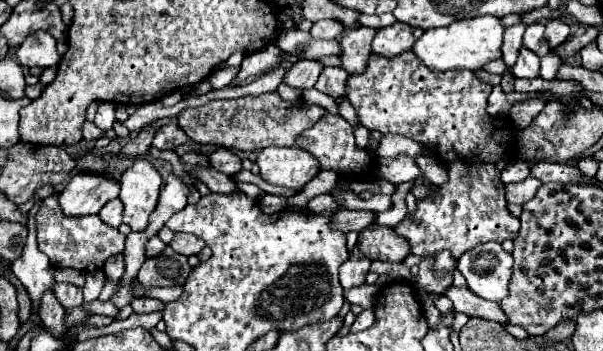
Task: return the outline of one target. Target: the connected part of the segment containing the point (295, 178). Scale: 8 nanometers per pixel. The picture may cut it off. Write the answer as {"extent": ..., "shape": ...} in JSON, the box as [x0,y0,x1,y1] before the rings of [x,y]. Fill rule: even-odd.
{"extent":[259,147,321,189],"shape":[[[267,147],[259,151],[261,177],[279,187],[301,189],[321,171],[319,161],[299,147]]]}

